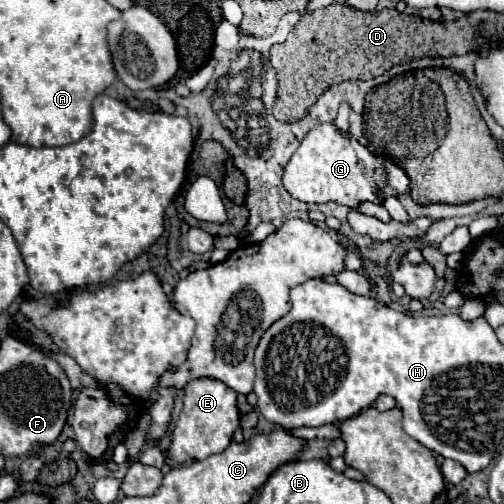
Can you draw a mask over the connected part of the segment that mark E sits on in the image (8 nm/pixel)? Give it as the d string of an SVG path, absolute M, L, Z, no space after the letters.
M209 378L191 380L185 386L183 410L181 410L179 422L173 430L173 442L169 446L169 458L175 464L189 464L193 460L203 460L211 454L223 452L231 444L237 428L239 428L237 392L219 380L209 380Z

